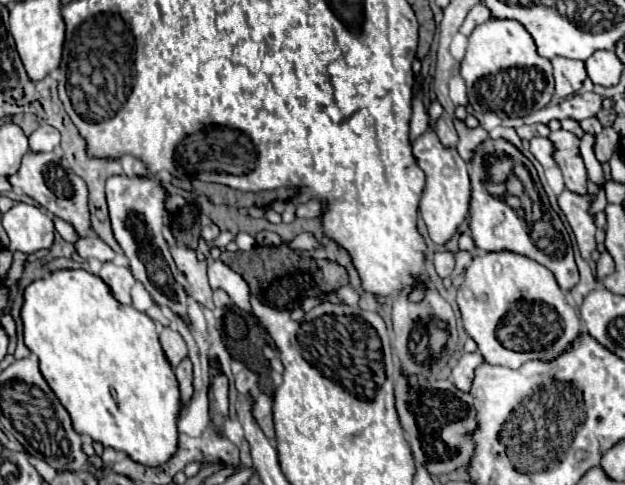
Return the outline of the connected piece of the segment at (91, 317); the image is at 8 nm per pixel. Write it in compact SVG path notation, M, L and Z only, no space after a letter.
M65 269L51 273L49 279L33 281L25 289L21 317L25 345L39 357L45 381L69 411L73 429L79 435L87 435L103 447L113 447L145 467L159 467L175 455L179 445L177 421L183 409L179 383L171 363L167 363L167 357L163 355L155 323L145 313L119 303L97 275L83 269Z

